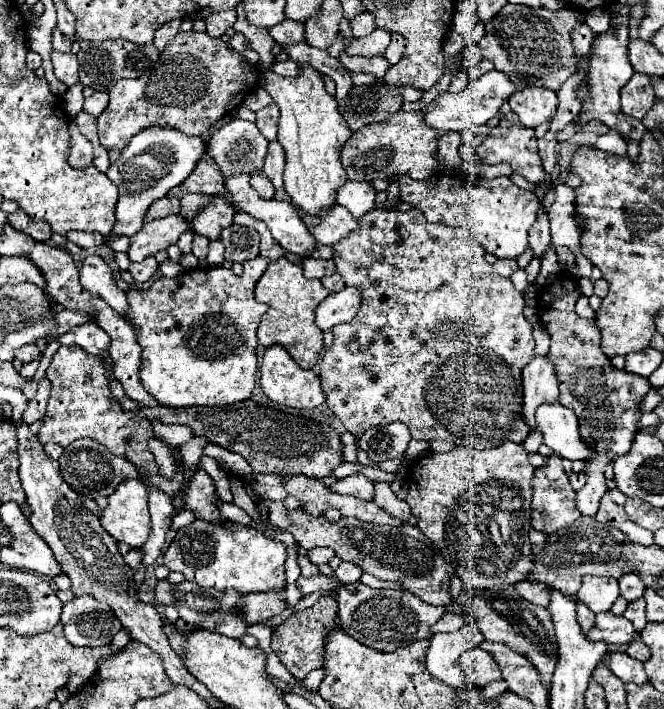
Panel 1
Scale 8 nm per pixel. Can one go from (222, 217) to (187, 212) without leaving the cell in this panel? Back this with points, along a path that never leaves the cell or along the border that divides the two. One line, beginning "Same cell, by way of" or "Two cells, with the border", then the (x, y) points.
Two cells, with the border (192, 219), (196, 217), (198, 210), (202, 209), (202, 206), (205, 206), (206, 204), (208, 204), (208, 202), (212, 201), (213, 197)

